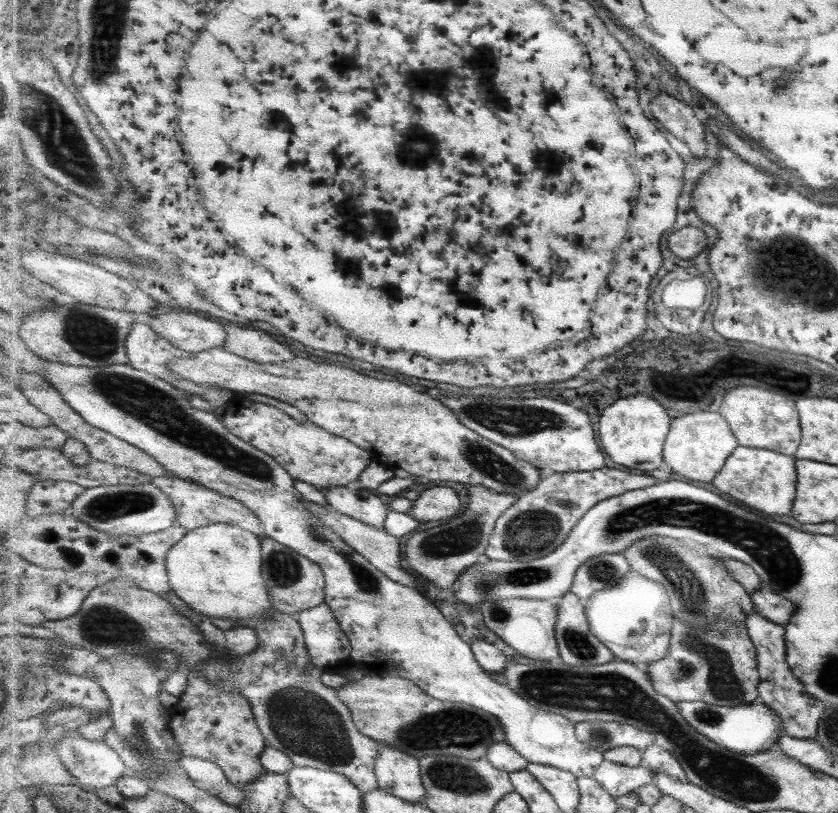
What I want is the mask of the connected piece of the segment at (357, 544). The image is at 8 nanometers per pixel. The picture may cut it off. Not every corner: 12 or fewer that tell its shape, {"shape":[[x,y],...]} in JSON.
{"shape":[[327,505],[313,513],[391,580],[422,591],[401,566],[399,537]]}

